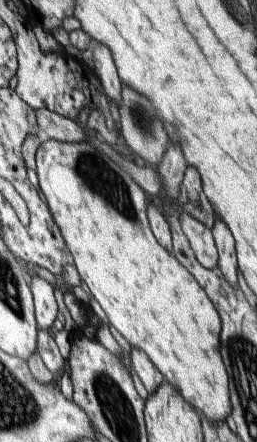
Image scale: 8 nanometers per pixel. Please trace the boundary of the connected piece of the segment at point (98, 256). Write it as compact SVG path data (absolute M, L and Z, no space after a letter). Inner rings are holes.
M43 139L35 153L35 165L41 199L45 201L53 223L63 235L79 279L105 311L109 325L133 349L139 349L147 355L147 359L163 375L163 381L167 385L173 385L179 395L199 413L201 419L209 421L211 425L223 423L225 415L231 411L231 405L227 395L227 373L219 357L219 313L215 311L211 299L197 283L197 279L185 267L181 267L171 253L161 249L149 231L145 217L145 193L135 185L127 171L123 171L105 155L105 151L91 147L87 141L67 143Z

